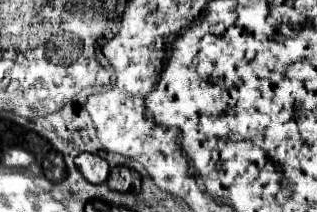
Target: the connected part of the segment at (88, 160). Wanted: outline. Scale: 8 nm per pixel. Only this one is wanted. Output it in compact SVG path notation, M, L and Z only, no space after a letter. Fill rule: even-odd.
M83 152L83 154L79 154L75 158L75 164L81 170L81 174L85 176L85 180L89 180L91 184L103 184L107 180L107 176L109 176L107 160L103 160L97 154Z

